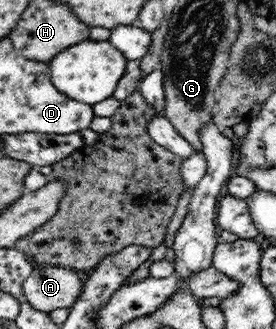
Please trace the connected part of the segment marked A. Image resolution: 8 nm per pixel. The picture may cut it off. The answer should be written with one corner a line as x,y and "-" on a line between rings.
35,266
22,289
33,309
49,313
73,306
83,293
83,282
73,269

